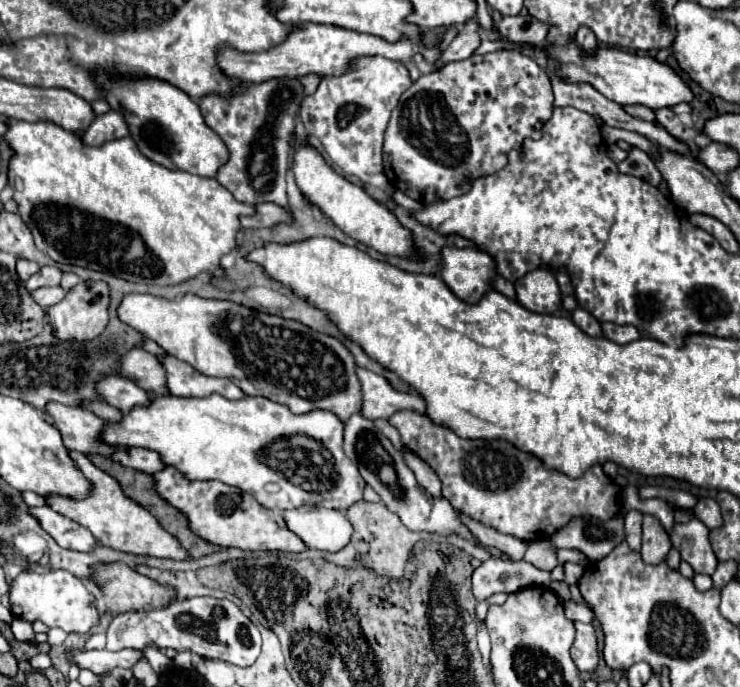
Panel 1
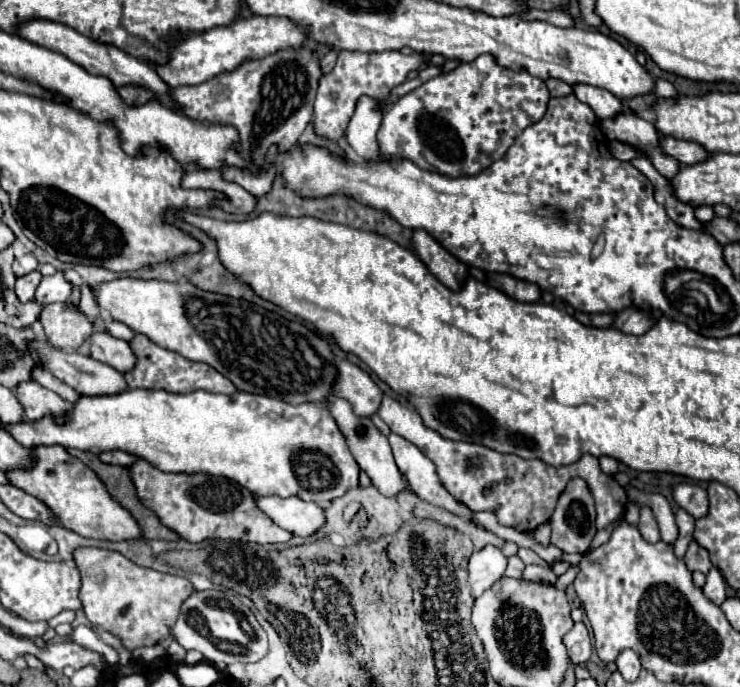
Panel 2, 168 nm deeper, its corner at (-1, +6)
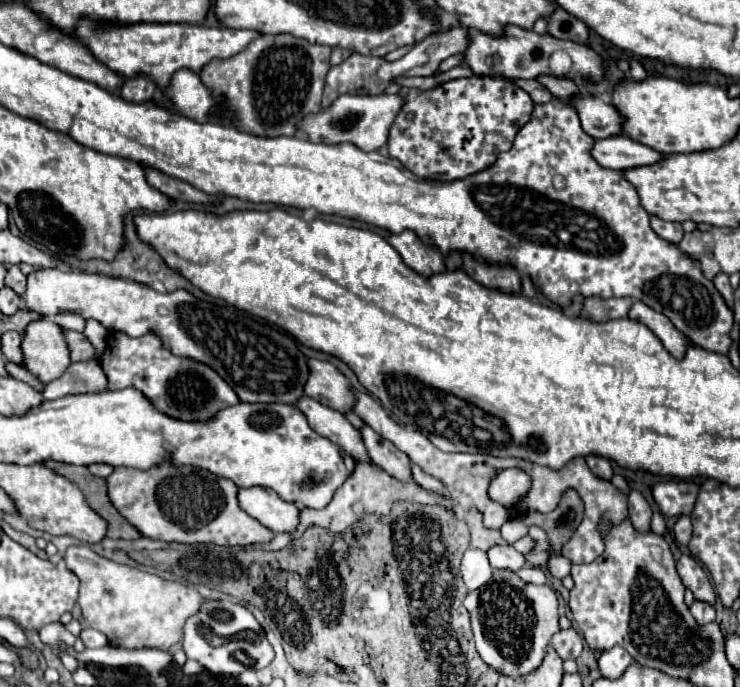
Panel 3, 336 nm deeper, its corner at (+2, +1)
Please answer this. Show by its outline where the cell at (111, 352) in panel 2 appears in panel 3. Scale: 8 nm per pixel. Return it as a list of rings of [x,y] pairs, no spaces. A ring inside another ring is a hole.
[[[65,331],[63,333],[67,339],[67,347],[69,347],[69,355],[73,361],[87,361],[91,357],[95,357],[95,349],[91,347],[91,343],[85,339],[83,333],[77,331]]]

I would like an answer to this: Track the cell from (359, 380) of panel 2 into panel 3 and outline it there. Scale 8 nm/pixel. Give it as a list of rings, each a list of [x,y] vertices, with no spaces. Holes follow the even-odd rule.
[[[307,359],[307,365],[311,367],[311,375],[307,379],[307,387],[303,387],[305,395],[317,399],[319,403],[339,413],[351,411],[355,395],[347,379],[337,371],[337,367],[329,361],[317,361],[317,359]]]

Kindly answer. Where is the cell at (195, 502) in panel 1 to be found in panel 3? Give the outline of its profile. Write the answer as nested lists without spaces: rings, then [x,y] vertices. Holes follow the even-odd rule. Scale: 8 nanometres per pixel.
[[[171,459],[147,471],[117,467],[105,479],[113,507],[143,537],[177,543],[215,543],[215,545],[253,545],[271,541],[273,533],[237,505],[237,485],[231,479],[213,475],[199,467],[179,467]]]

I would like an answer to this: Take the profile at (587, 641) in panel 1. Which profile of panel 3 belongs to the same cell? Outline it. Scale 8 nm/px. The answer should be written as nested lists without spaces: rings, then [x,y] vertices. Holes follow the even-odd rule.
[[[571,627],[571,629],[555,633],[551,637],[551,645],[561,659],[577,659],[583,651],[583,637]]]

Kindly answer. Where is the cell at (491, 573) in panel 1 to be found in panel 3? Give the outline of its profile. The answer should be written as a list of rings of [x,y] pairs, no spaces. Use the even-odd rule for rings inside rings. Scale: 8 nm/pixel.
[[[467,549],[461,559],[461,577],[469,591],[485,585],[493,575],[493,567],[489,565],[487,553],[481,549]]]

